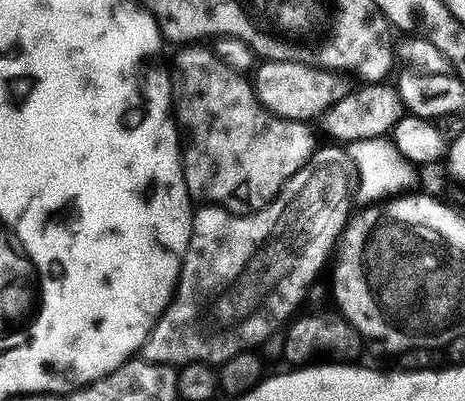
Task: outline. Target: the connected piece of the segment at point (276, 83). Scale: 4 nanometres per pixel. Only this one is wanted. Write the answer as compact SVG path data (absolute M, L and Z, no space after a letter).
M264 61L259 65L256 83L254 79L254 94L265 110L282 119L315 120L346 94L346 86L339 74L322 71L318 67L307 67L304 63Z

